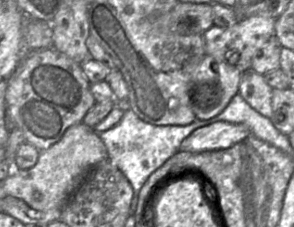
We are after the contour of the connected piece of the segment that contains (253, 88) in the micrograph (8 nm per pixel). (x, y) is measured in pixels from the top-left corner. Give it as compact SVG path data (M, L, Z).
M253 71L243 73L238 93L261 115L272 117L272 88L263 75Z

